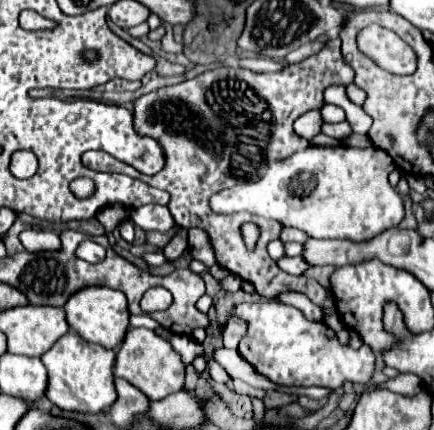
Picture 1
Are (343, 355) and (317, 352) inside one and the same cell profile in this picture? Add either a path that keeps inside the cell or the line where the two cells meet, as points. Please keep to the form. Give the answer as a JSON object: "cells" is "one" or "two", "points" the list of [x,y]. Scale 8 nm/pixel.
{"cells":"one","points":[[330,353]]}

